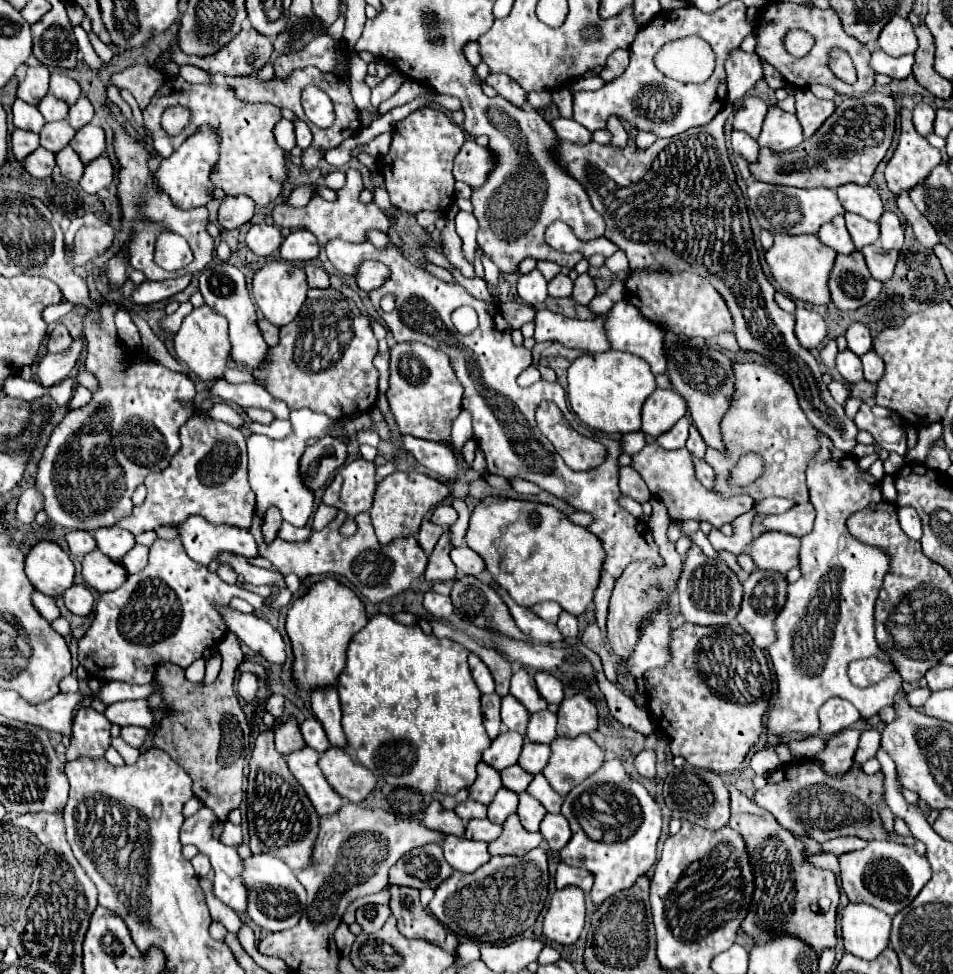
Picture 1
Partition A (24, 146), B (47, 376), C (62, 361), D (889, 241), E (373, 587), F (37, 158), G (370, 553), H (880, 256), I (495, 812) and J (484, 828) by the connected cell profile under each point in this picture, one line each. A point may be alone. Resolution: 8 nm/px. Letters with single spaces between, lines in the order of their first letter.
A
B C
D
E G
F
H
I
J

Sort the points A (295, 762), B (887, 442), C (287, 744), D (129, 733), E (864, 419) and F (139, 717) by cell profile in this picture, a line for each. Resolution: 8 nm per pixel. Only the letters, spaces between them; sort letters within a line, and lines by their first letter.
A
B E
C
D
F

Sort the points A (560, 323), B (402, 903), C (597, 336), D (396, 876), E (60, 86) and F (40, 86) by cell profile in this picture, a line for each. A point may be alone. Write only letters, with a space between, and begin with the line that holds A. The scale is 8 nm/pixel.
A C
B
D
E
F

